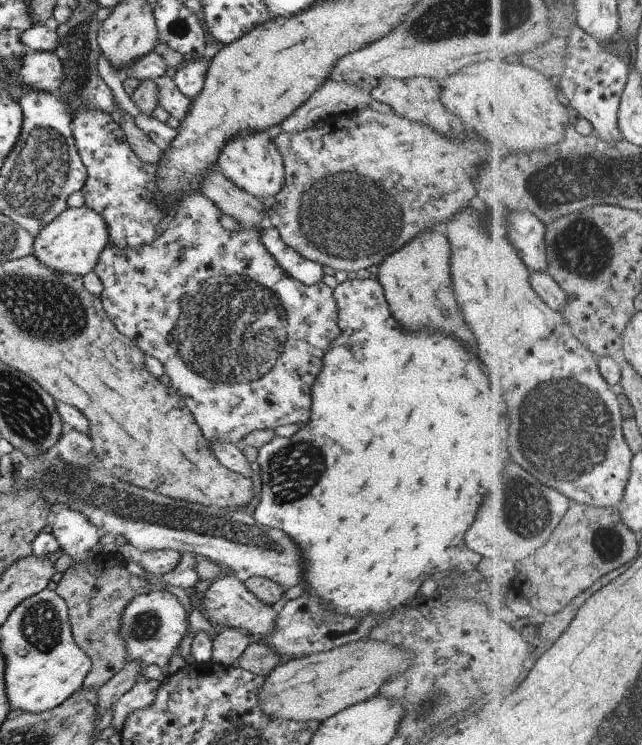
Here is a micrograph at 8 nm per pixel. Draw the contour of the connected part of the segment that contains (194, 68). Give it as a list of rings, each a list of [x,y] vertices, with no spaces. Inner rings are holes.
[[[202,57],[191,60],[184,60],[183,64],[175,70],[175,75],[172,77],[176,88],[185,97],[193,100],[202,90],[204,75],[207,71],[209,60]]]

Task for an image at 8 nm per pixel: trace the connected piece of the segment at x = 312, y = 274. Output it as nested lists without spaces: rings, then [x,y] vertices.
[[[270,226],[260,232],[260,242],[267,253],[278,263],[280,269],[303,285],[315,285],[322,280],[321,265],[303,259],[295,250],[288,248],[279,237],[277,230]]]

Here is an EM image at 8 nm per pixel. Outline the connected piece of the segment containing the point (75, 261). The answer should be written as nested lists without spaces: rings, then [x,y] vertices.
[[[66,208],[56,218],[53,218],[32,242],[32,256],[47,269],[57,273],[66,273],[83,277],[90,272],[97,263],[99,254],[107,245],[106,223],[95,211],[81,208]]]

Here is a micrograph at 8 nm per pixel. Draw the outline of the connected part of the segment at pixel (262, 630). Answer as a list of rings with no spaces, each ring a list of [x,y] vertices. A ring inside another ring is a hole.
[[[225,576],[213,582],[206,590],[203,598],[202,615],[211,626],[219,628],[233,628],[245,632],[252,638],[259,638],[273,632],[278,610],[271,605],[260,602],[251,592],[245,589],[235,576]]]

